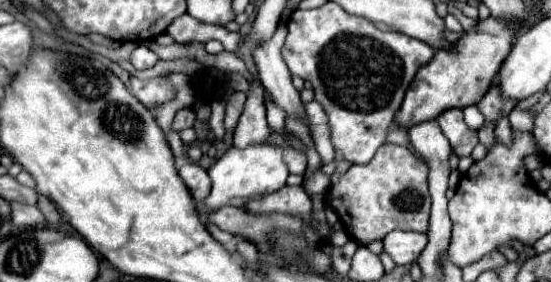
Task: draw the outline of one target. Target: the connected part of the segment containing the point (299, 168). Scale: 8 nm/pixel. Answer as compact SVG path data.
M274 134L274 136L272 136L272 142L284 148L284 160L286 160L286 164L288 164L290 174L304 174L304 172L306 172L308 162L306 162L306 156L304 156L304 154L292 150L292 148L282 140L282 136L276 136L276 134Z

